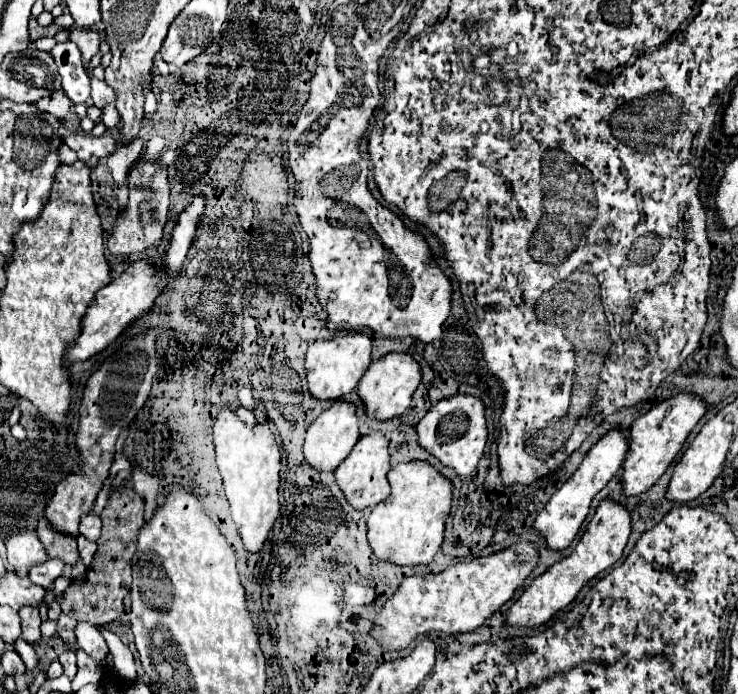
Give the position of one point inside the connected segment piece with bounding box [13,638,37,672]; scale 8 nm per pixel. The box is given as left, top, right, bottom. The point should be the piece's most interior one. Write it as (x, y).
(24, 649)

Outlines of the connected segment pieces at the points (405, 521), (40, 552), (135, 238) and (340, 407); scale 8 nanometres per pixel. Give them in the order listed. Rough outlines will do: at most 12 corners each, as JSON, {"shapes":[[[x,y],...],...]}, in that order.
{"shapes":[[[427,462],[387,474],[367,518],[373,554],[431,566],[451,482]],[[33,532],[5,540],[7,560],[17,568],[31,568],[49,560]],[[135,162],[129,202],[107,248],[131,256],[159,246],[169,214],[165,166]],[[337,400],[307,428],[305,462],[331,472],[359,440],[355,406]]]}

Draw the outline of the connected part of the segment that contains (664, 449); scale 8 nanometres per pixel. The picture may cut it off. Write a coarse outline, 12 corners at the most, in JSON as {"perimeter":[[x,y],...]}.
{"perimeter":[[677,394],[629,430],[625,496],[649,490],[707,412]]}

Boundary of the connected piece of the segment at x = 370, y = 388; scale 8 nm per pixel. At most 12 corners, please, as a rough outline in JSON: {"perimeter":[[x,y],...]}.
{"perimeter":[[407,354],[371,362],[357,384],[365,414],[401,416],[421,382]]}

